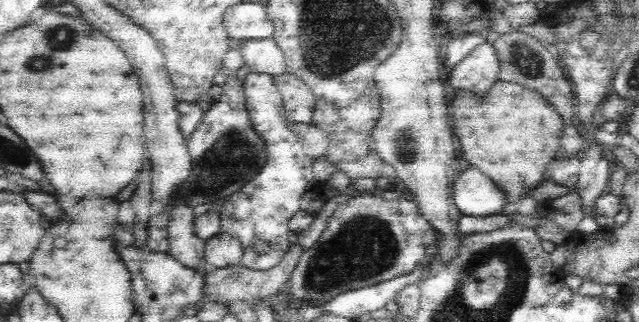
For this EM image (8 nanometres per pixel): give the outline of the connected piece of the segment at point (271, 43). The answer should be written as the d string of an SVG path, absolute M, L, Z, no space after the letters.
M272 38L240 43L239 52L242 54L244 65L250 68L251 72L273 77L286 72L284 54Z

